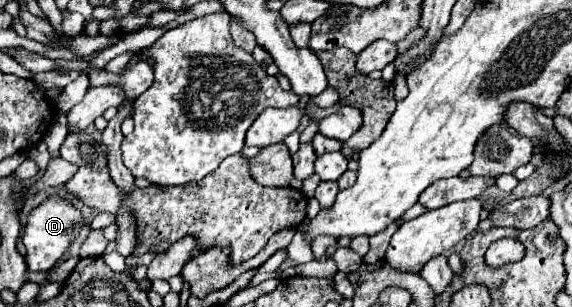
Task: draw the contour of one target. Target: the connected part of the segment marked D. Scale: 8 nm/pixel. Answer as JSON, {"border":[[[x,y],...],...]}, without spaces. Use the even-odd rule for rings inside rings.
{"border":[[[52,196],[44,200],[38,208],[34,208],[28,216],[28,226],[24,232],[24,246],[28,250],[26,254],[26,264],[28,272],[48,272],[56,266],[56,262],[62,258],[66,248],[72,244],[72,240],[78,236],[78,230],[82,226],[82,212],[76,210],[74,204]]]}

